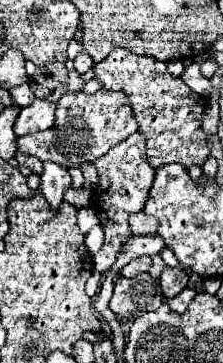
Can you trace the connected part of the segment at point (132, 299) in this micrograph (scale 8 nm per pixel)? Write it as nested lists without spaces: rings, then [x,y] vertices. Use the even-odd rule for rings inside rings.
[[[142,273],[140,277],[134,277],[134,279],[126,279],[126,277],[116,279],[114,293],[110,299],[110,309],[122,319],[136,319],[144,311],[158,309],[160,303],[162,303],[162,289],[158,279],[152,279],[148,273]]]

